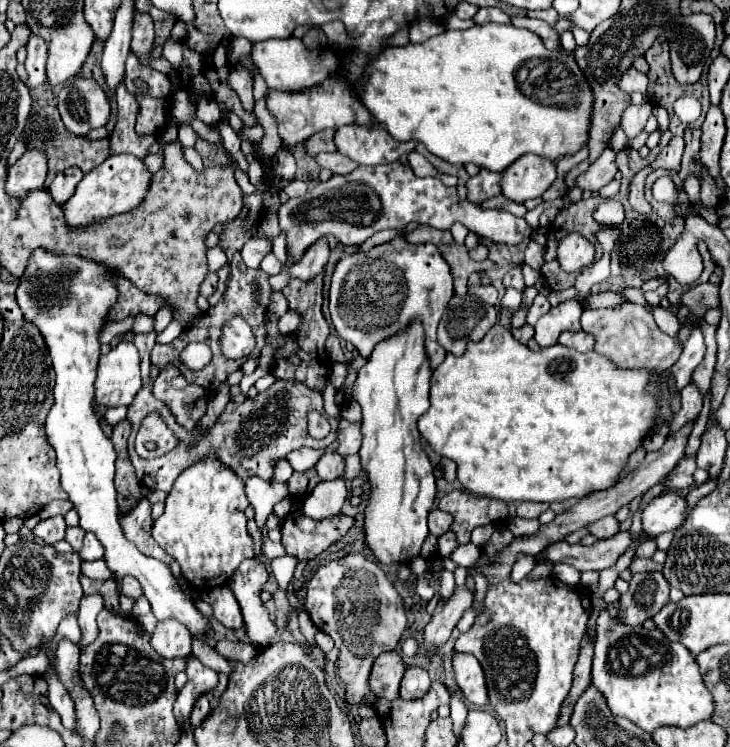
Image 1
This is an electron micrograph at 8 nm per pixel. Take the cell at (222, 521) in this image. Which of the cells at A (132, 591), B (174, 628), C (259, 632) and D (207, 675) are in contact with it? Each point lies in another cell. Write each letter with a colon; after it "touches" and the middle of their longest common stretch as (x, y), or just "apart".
A: apart
B: apart
C: touches (238, 567)
D: apart

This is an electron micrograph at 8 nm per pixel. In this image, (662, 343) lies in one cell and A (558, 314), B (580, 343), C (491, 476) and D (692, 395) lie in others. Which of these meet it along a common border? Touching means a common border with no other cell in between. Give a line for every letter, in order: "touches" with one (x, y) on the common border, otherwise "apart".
A: touches (579, 319)
B: touches (591, 334)
C: touches (638, 368)
D: apart

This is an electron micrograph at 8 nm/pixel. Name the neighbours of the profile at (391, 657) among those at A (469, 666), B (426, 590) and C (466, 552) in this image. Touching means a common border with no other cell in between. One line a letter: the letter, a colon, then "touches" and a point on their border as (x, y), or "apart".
A: apart
B: apart
C: apart

